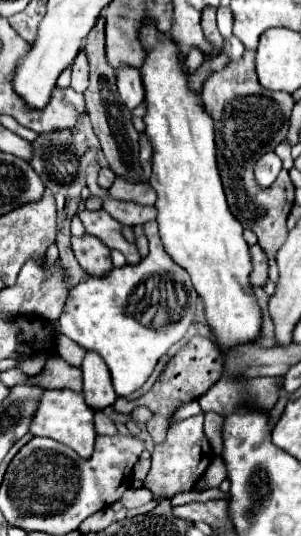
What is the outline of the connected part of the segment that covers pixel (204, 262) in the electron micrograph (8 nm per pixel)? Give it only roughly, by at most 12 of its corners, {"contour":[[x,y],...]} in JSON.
{"contour":[[140,25],[164,249],[222,349],[260,333],[248,243],[184,57]]}

